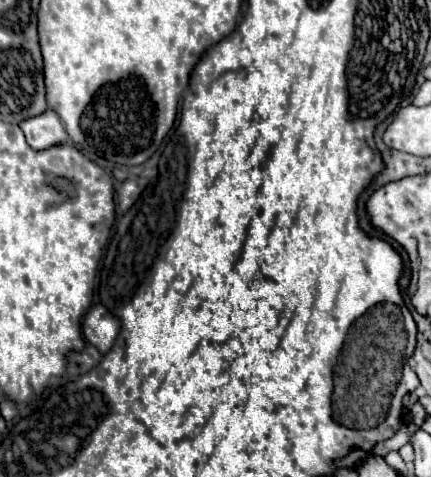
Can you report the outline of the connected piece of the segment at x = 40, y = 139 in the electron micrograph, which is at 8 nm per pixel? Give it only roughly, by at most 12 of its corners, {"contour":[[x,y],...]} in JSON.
{"contour":[[52,108],[22,120],[28,144],[44,150],[68,140]]}

